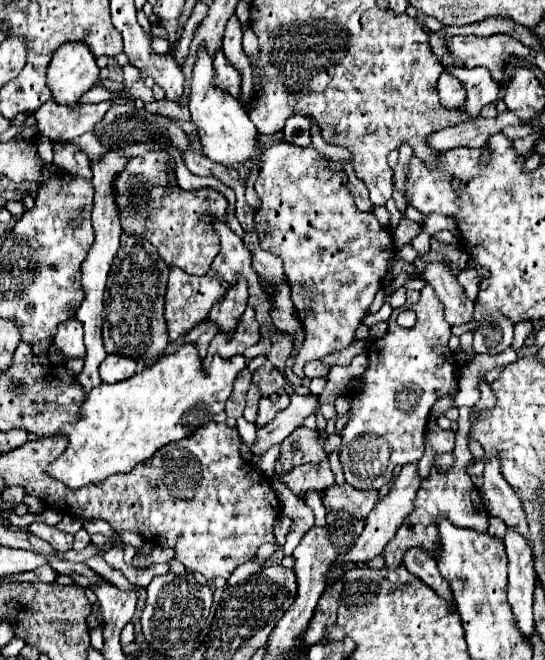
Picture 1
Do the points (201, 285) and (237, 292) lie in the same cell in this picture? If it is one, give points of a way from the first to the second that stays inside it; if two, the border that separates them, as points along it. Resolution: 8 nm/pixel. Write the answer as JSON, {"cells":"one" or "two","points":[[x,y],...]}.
{"cells":"two","points":[[209,317],[211,308],[218,301],[221,301],[221,298],[225,295],[227,285]]}

